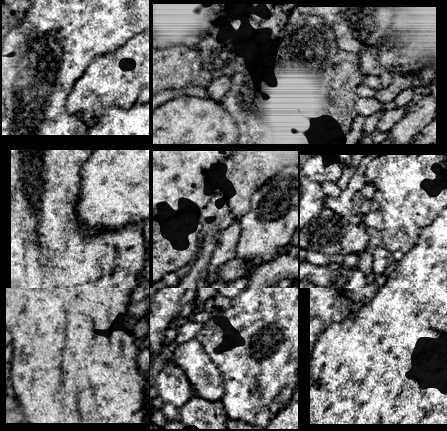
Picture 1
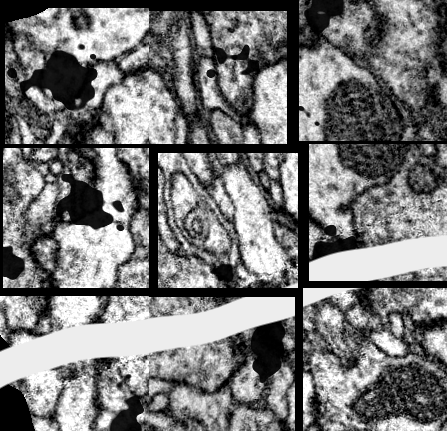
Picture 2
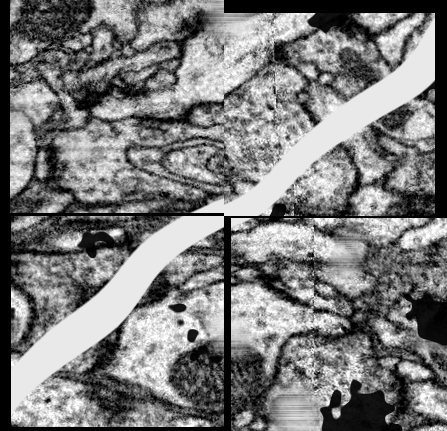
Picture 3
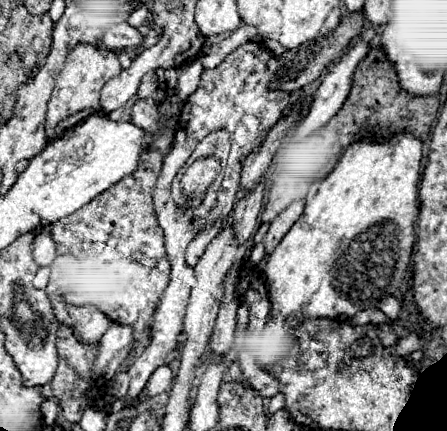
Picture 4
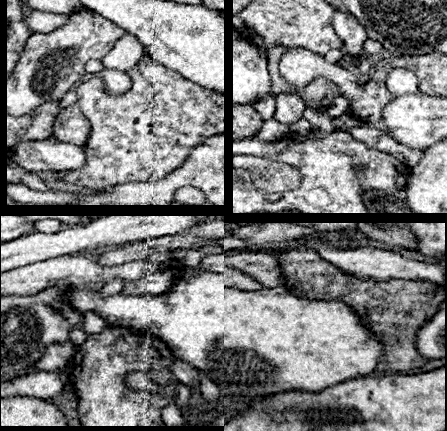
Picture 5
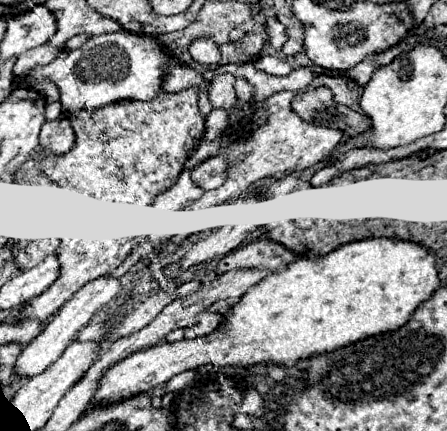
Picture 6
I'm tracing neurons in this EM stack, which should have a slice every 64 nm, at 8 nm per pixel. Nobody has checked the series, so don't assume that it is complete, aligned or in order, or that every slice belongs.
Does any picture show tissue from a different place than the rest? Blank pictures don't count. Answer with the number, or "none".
1

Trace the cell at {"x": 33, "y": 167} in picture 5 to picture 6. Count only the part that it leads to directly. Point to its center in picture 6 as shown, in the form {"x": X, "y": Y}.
{"x": 21, "y": 288}

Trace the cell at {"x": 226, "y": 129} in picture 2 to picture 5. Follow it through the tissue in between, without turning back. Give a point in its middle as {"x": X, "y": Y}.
{"x": 261, "y": 266}

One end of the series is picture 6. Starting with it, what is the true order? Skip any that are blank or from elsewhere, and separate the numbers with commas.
6, 5, 4, 3, 2

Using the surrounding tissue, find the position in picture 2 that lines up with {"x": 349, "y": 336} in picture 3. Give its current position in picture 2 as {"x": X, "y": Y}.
{"x": 372, "y": 294}

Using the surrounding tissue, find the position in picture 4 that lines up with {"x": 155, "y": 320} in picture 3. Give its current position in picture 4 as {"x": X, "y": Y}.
{"x": 351, "y": 178}

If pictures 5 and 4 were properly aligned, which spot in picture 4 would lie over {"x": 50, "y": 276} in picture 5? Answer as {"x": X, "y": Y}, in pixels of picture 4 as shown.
{"x": 209, "y": 400}

